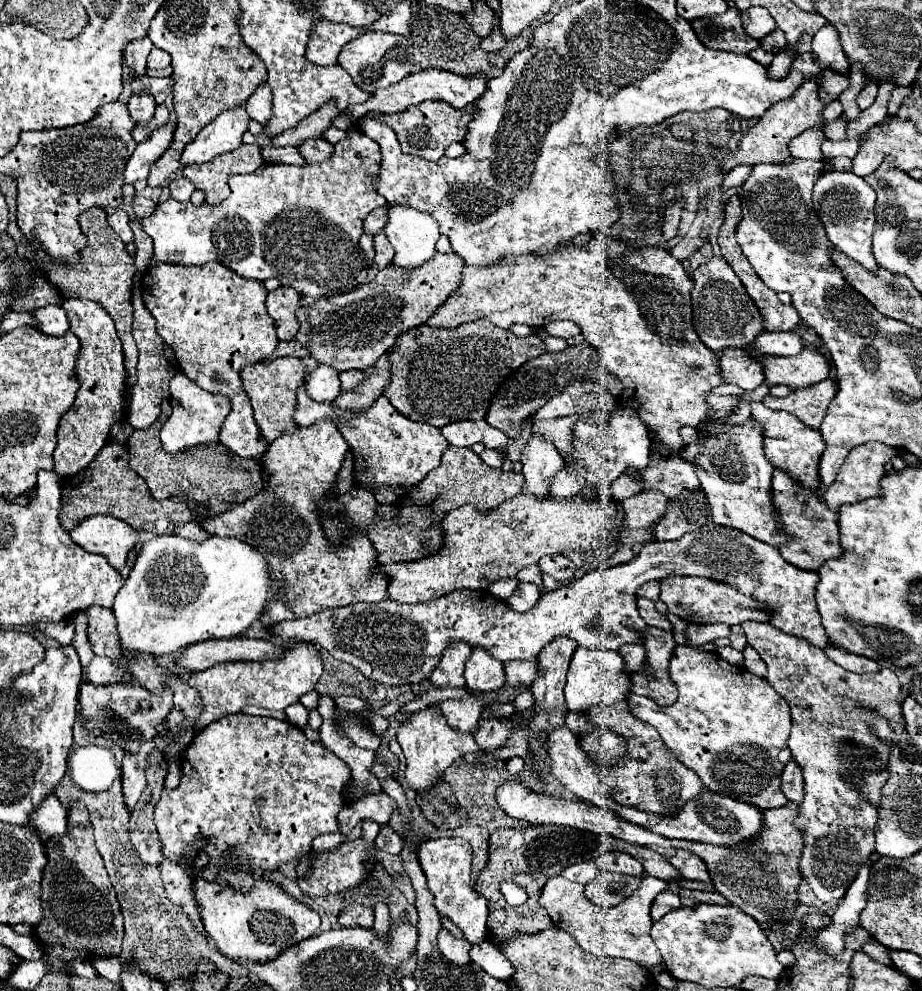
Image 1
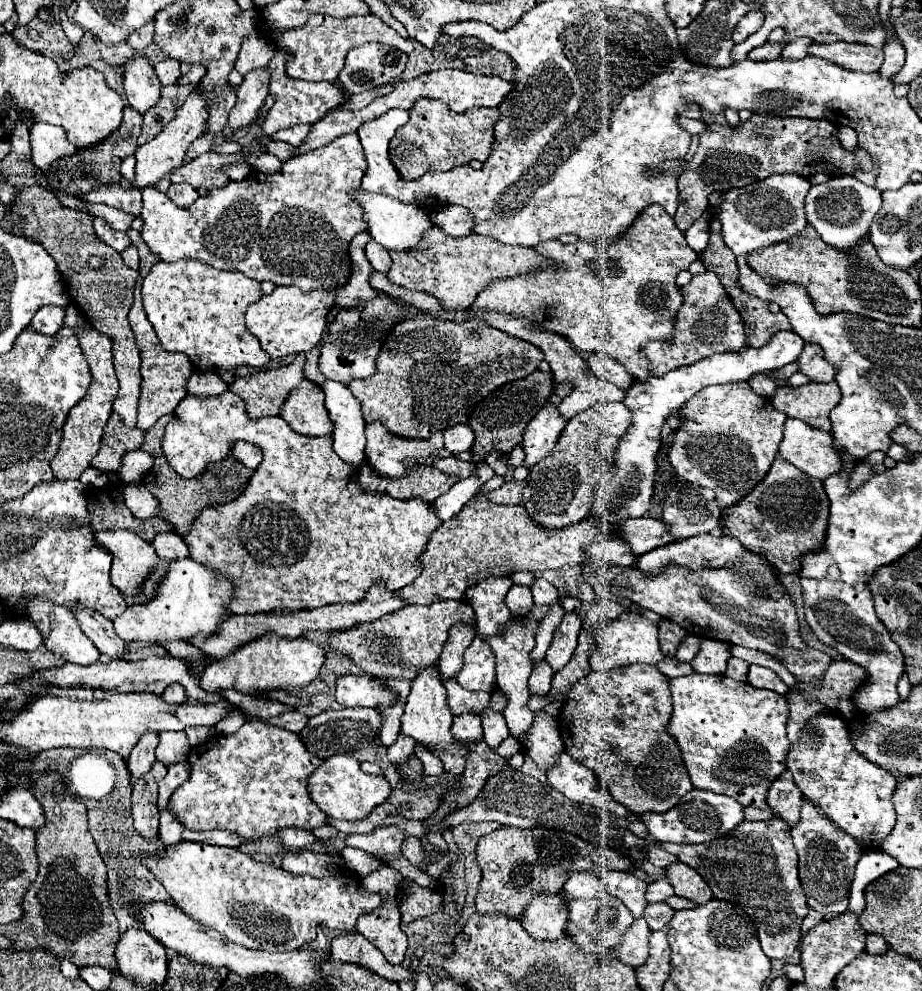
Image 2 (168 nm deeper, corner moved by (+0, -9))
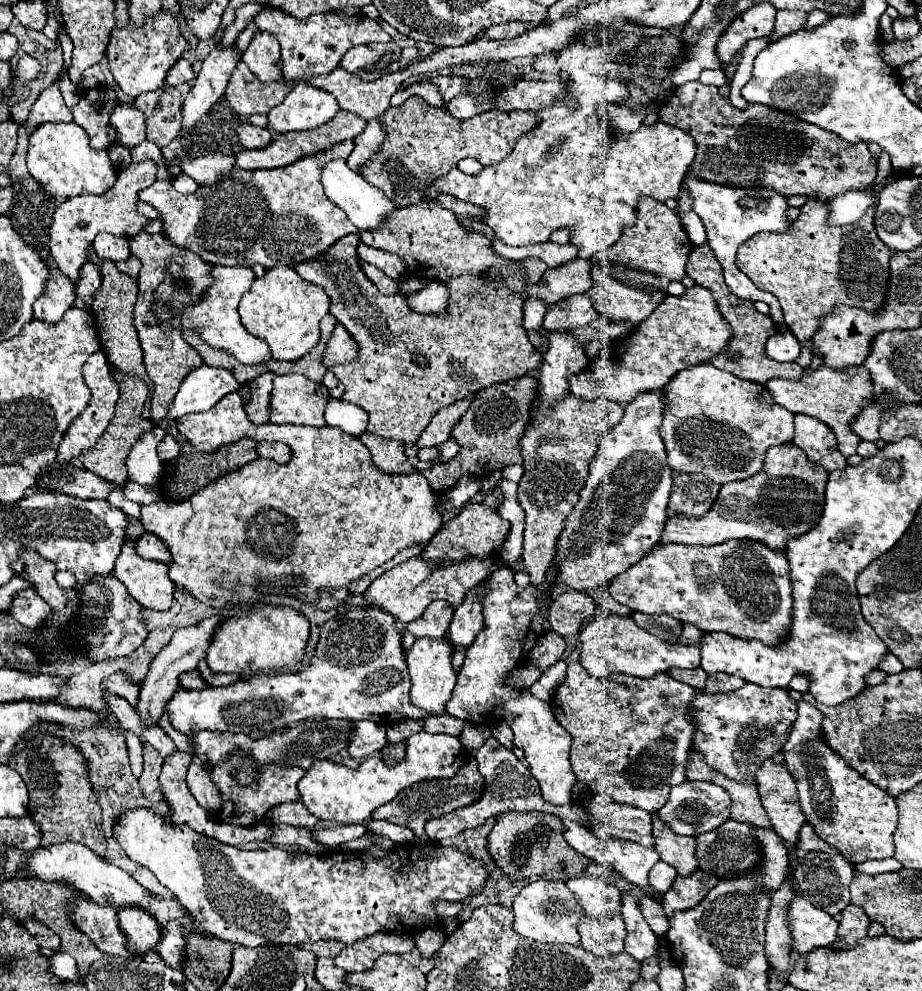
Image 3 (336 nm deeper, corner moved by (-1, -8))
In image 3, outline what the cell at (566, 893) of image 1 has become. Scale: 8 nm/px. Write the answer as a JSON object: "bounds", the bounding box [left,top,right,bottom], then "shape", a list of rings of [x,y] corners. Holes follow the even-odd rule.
{"bounds":[648,862,678,894],"shape":[[[658,862],[658,864],[650,870],[648,882],[650,882],[650,886],[652,886],[656,892],[664,894],[664,892],[668,892],[668,888],[672,886],[672,882],[674,882],[676,876],[678,876],[678,872],[676,872],[672,866],[668,866],[668,864],[664,864],[664,862]]]}

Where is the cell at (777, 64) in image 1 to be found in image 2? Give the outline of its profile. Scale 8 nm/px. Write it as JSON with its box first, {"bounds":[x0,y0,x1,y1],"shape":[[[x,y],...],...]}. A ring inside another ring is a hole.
{"bounds":[781,39,811,59],"shape":[[[795,39],[791,45],[787,45],[787,49],[781,53],[783,59],[803,59],[807,55],[807,47],[811,45],[811,39]]]}

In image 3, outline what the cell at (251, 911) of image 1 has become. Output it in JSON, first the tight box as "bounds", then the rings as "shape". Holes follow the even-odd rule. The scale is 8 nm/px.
{"bounds":[114,808,488,948],"shape":[[[146,808],[128,810],[124,818],[118,820],[114,830],[120,846],[128,858],[140,866],[146,866],[164,884],[188,912],[200,920],[200,926],[226,942],[258,948],[266,944],[294,944],[302,946],[306,942],[318,940],[340,940],[344,944],[354,944],[376,932],[398,932],[410,934],[438,926],[440,918],[432,910],[432,900],[452,900],[464,902],[476,890],[482,888],[488,870],[480,860],[468,858],[456,848],[438,846],[434,858],[426,860],[420,844],[402,844],[390,852],[388,858],[376,860],[366,852],[332,852],[322,856],[300,854],[292,856],[286,850],[242,850],[236,846],[224,846],[208,836],[202,836],[188,826],[172,826],[164,822],[158,814]]]}

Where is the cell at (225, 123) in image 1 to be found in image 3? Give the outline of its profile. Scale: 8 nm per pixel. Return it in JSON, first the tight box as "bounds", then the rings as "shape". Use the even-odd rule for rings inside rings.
{"bounds":[242,30,282,84],"shape":[[[262,30],[252,38],[248,50],[242,56],[242,60],[248,64],[248,68],[264,84],[270,84],[282,76],[278,58],[280,58],[280,44],[274,40],[274,36],[270,36],[268,32],[262,32]]]}

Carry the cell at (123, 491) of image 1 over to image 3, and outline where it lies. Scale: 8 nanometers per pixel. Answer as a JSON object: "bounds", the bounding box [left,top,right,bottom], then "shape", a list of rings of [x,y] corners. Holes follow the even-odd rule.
{"bounds":[126,518,144,542],"shape":[[[128,518],[128,526],[126,526],[126,538],[136,542],[136,538],[140,538],[140,534],[144,534],[144,526],[140,524],[140,520],[136,520],[136,518]]]}

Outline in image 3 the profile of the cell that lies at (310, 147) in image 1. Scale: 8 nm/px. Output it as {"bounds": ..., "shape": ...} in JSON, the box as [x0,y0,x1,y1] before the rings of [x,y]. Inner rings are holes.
{"bounds":[236,124,274,150],"shape":[[[242,124],[242,126],[236,128],[236,132],[238,132],[240,142],[248,150],[264,148],[264,146],[268,146],[274,140],[270,130],[264,130],[264,128],[258,128],[258,126],[252,126],[252,124]]]}

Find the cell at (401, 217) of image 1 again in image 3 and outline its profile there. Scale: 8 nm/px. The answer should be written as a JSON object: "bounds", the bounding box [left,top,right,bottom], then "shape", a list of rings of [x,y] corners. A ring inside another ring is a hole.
{"bounds":[322,160,398,232],"shape":[[[332,160],[326,164],[326,168],[322,170],[322,184],[324,184],[328,200],[332,200],[336,206],[340,206],[348,214],[350,222],[360,232],[380,228],[384,224],[386,216],[392,214],[392,210],[398,210],[398,206],[392,200],[388,200],[388,196],[384,196],[384,192],[380,192],[378,188],[374,188],[372,184],[362,180],[362,176],[352,172],[344,160]]]}

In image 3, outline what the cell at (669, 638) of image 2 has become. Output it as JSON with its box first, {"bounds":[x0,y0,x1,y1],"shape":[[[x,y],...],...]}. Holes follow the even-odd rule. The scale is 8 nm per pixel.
{"bounds":[632,612,682,640],"shape":[[[634,612],[632,618],[640,628],[644,628],[644,630],[648,630],[648,632],[652,632],[652,634],[664,638],[664,640],[676,640],[680,636],[680,630],[682,630],[682,622],[674,620],[668,614]]]}

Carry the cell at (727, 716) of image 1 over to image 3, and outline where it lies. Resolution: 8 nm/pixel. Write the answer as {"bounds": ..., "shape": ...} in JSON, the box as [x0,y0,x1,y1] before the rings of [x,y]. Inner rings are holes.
{"bounds":[688,682,796,782],"shape":[[[748,682],[732,692],[694,692],[692,704],[688,704],[688,718],[696,728],[692,750],[698,752],[712,770],[740,782],[746,780],[748,774],[754,776],[764,760],[782,752],[796,720],[796,702],[784,688],[760,688]]]}

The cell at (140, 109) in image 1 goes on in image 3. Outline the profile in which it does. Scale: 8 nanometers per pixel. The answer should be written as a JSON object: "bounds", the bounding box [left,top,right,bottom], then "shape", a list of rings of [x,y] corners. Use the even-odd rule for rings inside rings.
{"bounds":[106,12,188,98],"shape":[[[160,12],[152,20],[146,20],[142,28],[136,28],[132,22],[128,22],[124,28],[114,28],[110,32],[110,44],[106,50],[106,56],[110,60],[110,70],[120,86],[120,90],[132,98],[154,92],[164,84],[166,72],[174,66],[174,62],[180,58],[180,54],[188,48],[186,40],[180,34],[178,22],[172,14]]]}

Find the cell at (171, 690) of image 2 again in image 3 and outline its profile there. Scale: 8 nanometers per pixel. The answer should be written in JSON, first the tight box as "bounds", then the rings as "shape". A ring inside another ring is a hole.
{"bounds":[180,670,206,690],"shape":[[[192,670],[192,672],[184,672],[182,676],[180,676],[180,686],[182,688],[186,688],[186,690],[202,690],[204,686],[206,686],[206,682],[202,680],[202,676],[200,676],[200,672],[198,670]]]}

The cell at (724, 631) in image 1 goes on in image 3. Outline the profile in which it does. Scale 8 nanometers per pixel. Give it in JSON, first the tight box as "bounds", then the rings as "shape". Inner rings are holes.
{"bounds":[782,700,898,864],"shape":[[[800,700],[798,718],[782,748],[786,768],[796,780],[806,820],[814,826],[822,840],[836,846],[852,864],[870,858],[882,860],[894,856],[892,834],[898,824],[896,798],[882,788],[876,788],[870,780],[864,780],[864,776],[860,776],[854,768],[848,768],[844,758],[836,756],[836,752],[828,748],[822,732],[822,720],[824,714],[816,710],[816,706]]]}

